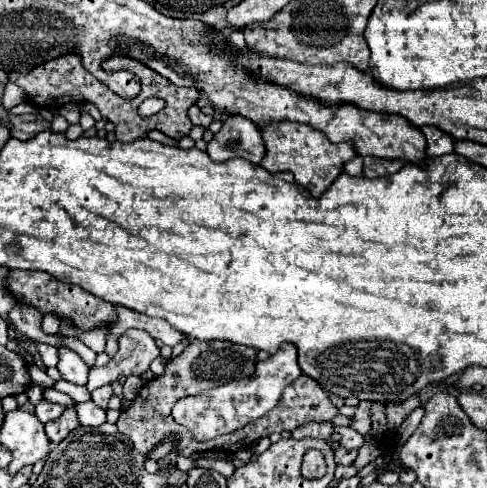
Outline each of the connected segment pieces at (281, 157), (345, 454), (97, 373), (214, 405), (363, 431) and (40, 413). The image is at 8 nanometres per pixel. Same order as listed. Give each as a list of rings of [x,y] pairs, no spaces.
[[[278,122],[270,128],[262,130],[264,142],[266,142],[266,156],[262,160],[262,168],[268,172],[292,172],[296,182],[310,190],[316,198],[324,194],[324,190],[330,188],[330,184],[342,174],[342,168],[348,160],[356,156],[352,142],[340,142],[334,144],[326,140],[326,136],[306,124],[294,124],[294,122]]]
[[[334,442],[336,450],[334,450],[334,458],[336,458],[336,464],[338,466],[350,466],[354,460],[356,460],[356,450],[344,450],[338,442]]]
[[[126,330],[120,336],[120,350],[104,368],[90,368],[86,390],[94,392],[96,388],[118,380],[120,376],[142,376],[150,362],[160,356],[160,348],[154,338],[142,330]]]
[[[284,344],[278,350],[278,354],[272,354],[268,360],[256,364],[254,376],[228,382],[200,396],[186,396],[174,404],[172,416],[178,424],[186,426],[198,442],[206,442],[216,436],[230,434],[238,428],[244,428],[246,424],[264,416],[280,402],[284,388],[292,384],[300,374],[302,370],[298,366],[298,350],[294,348],[294,344]]]
[[[362,400],[356,407],[356,413],[352,418],[350,428],[356,430],[361,435],[366,435],[372,429],[370,419],[370,409],[373,402]]]
[[[42,400],[38,406],[36,406],[36,410],[34,410],[34,416],[40,420],[40,422],[50,422],[50,420],[56,420],[60,414],[64,412],[64,406],[60,406],[60,404],[52,404],[52,402],[46,402],[46,400]]]

